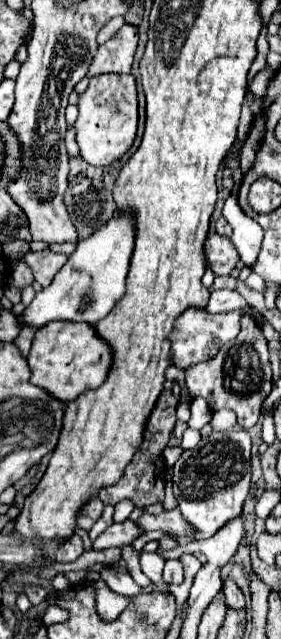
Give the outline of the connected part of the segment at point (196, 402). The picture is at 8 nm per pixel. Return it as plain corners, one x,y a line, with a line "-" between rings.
193,399
191,417
189,417
187,425
189,425
191,429
201,429
201,427
205,427
209,421
211,421
211,409
209,409
209,405
207,405
203,399

